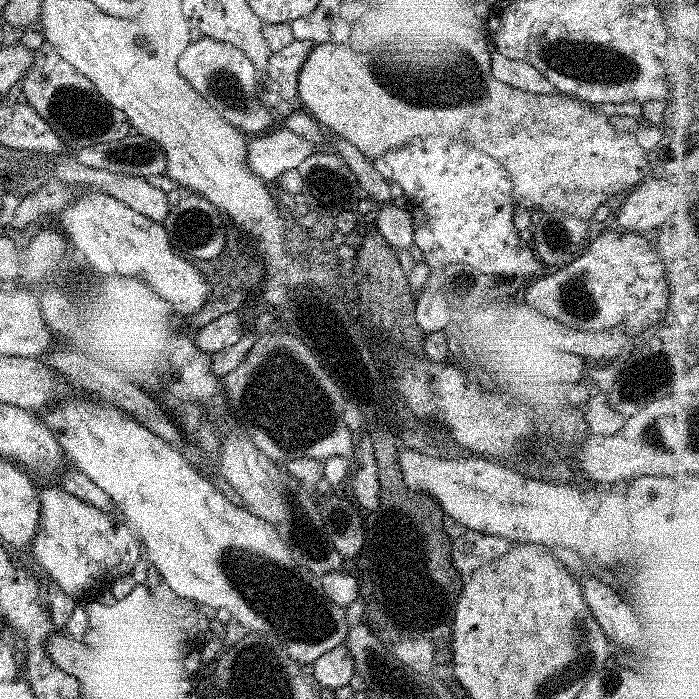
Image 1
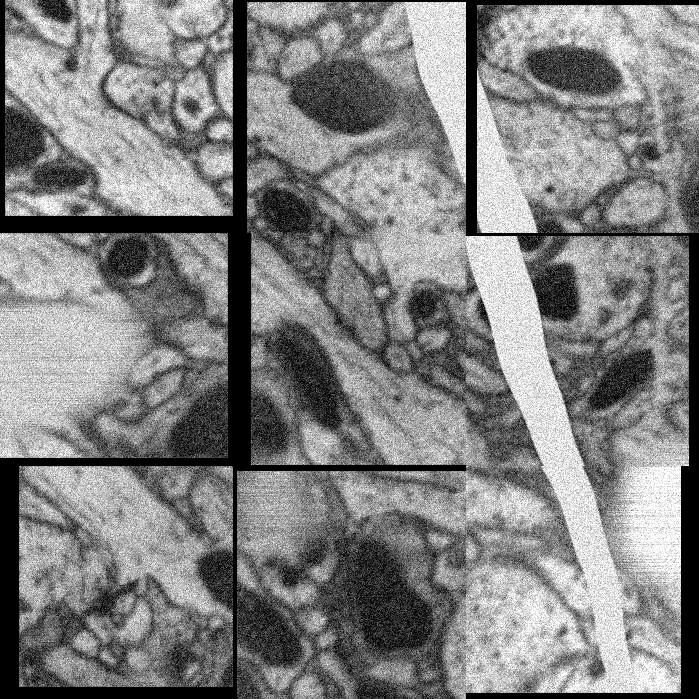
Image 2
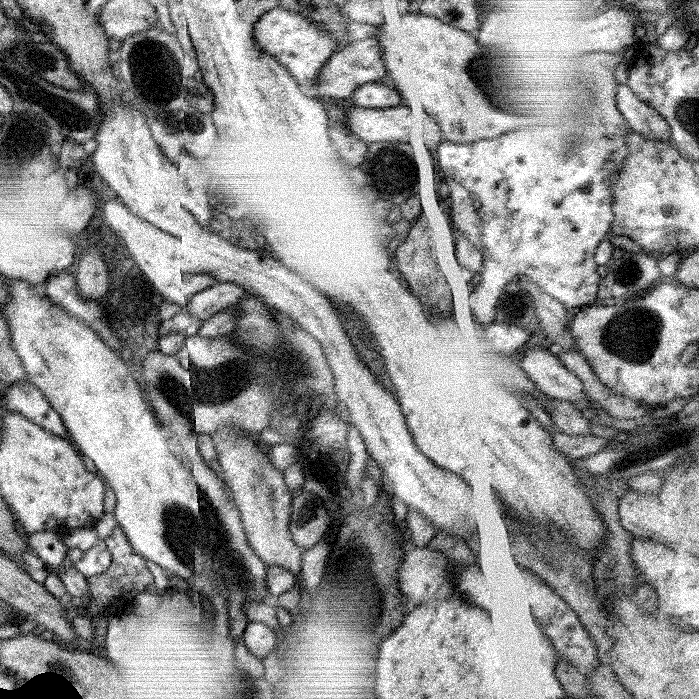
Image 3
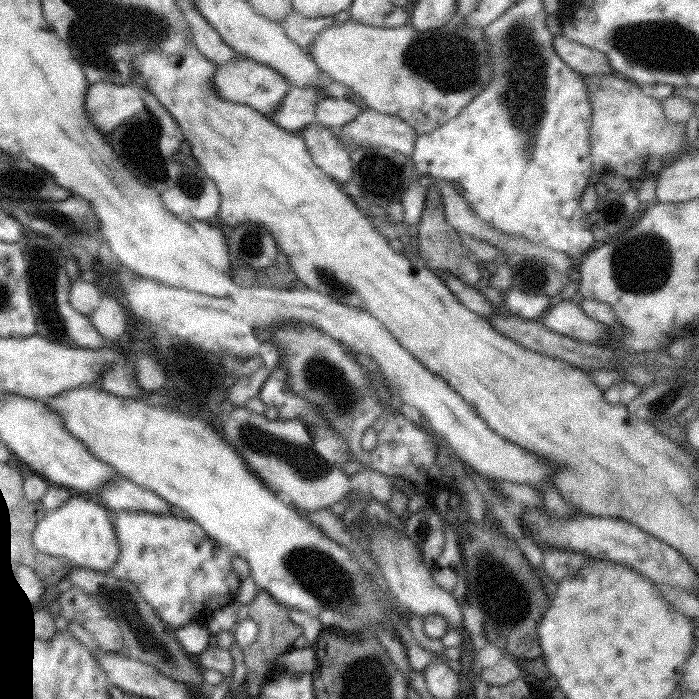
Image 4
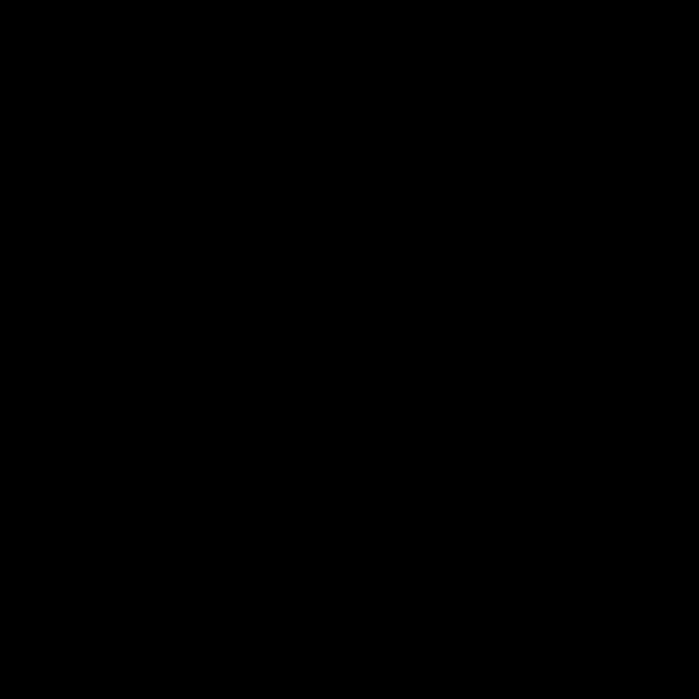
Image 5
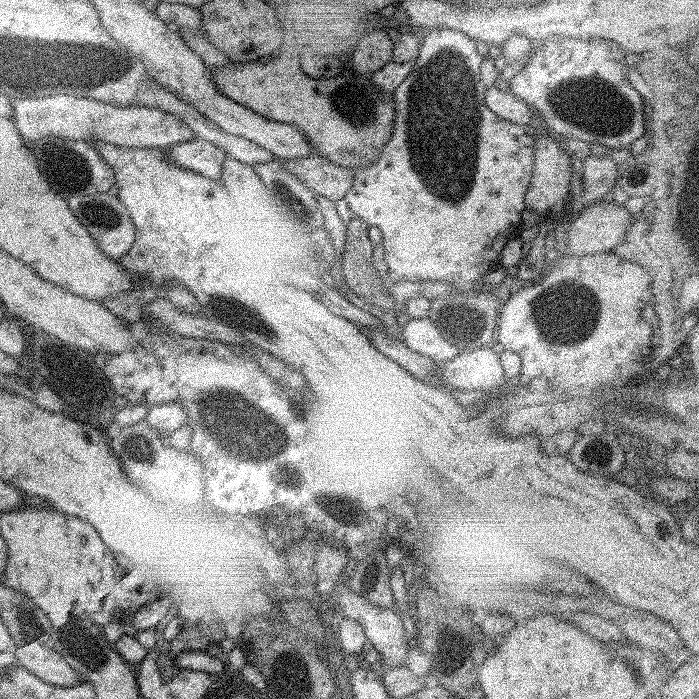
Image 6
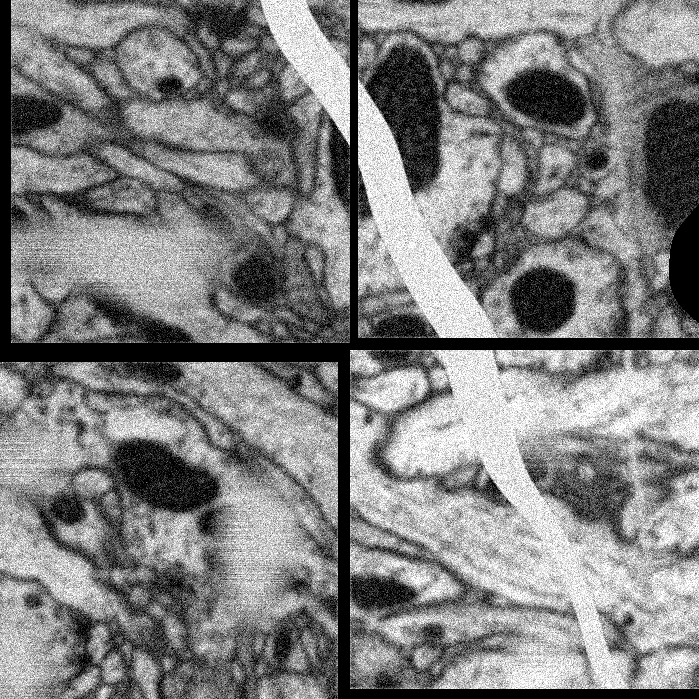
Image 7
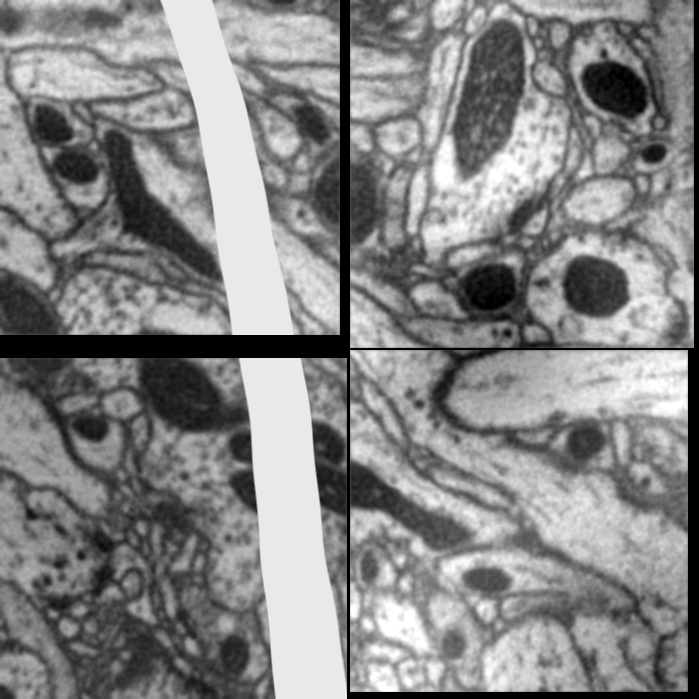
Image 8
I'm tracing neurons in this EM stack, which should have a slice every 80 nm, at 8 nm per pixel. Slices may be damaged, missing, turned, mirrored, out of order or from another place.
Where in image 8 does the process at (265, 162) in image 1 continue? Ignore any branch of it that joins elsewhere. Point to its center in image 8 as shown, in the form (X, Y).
(400, 136)

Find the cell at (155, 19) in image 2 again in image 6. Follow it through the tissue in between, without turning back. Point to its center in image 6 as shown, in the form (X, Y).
(186, 17)

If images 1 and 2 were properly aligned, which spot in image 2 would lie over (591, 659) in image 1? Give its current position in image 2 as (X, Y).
(573, 648)

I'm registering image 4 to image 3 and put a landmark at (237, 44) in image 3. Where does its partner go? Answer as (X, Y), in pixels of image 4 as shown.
(211, 99)

